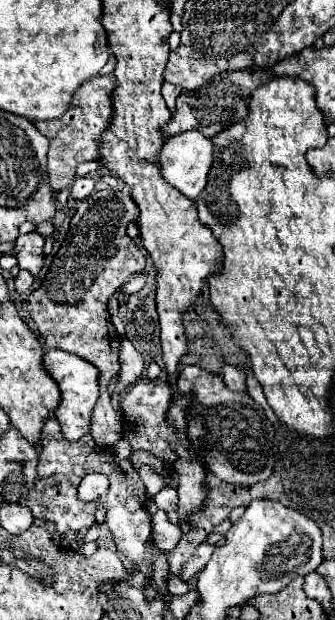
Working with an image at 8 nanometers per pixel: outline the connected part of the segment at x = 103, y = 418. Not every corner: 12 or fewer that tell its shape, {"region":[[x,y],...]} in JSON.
{"region":[[103,188],[79,202],[27,310],[45,346],[99,370],[99,446],[119,342],[109,296],[145,268],[127,236],[137,206]]}

